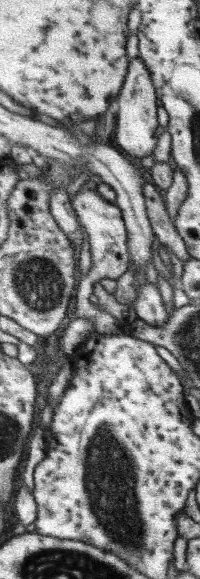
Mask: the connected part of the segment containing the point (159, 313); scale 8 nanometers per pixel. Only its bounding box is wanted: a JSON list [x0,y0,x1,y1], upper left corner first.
[134,283,169,328]

